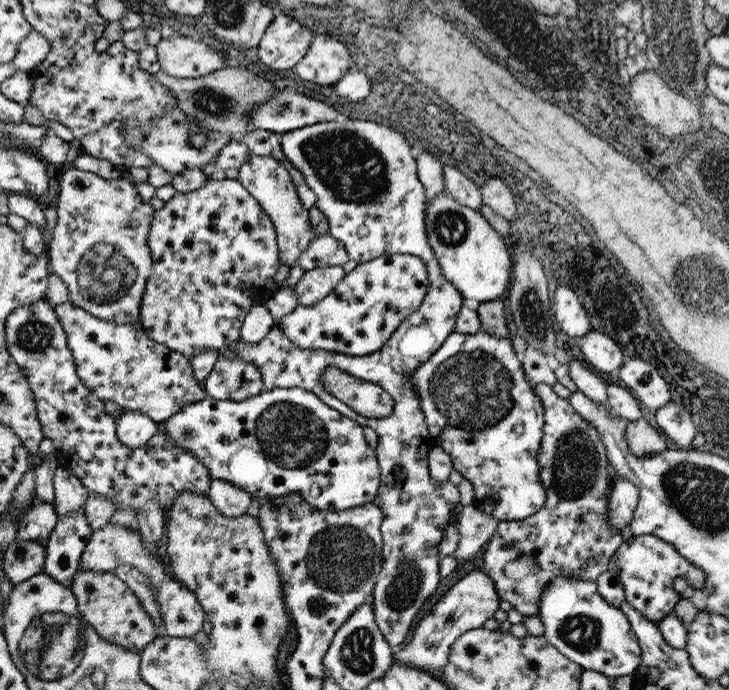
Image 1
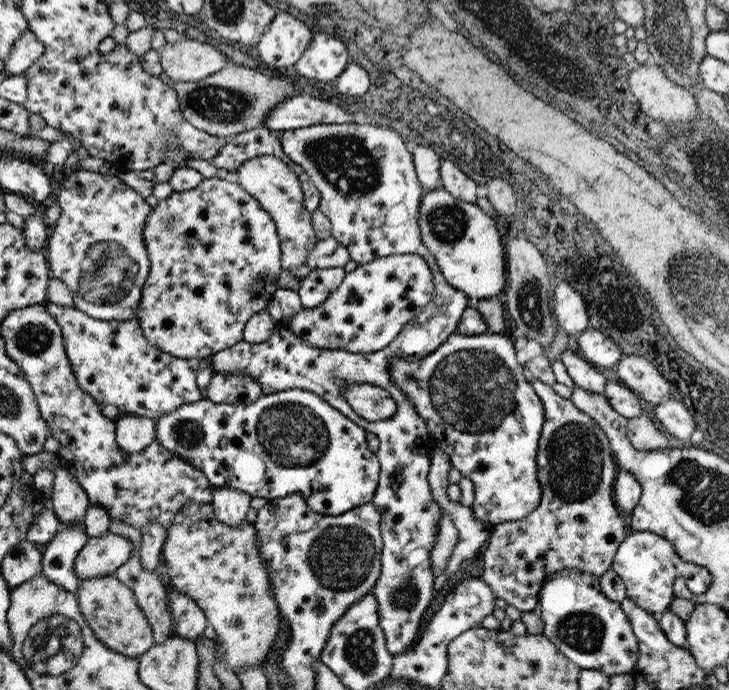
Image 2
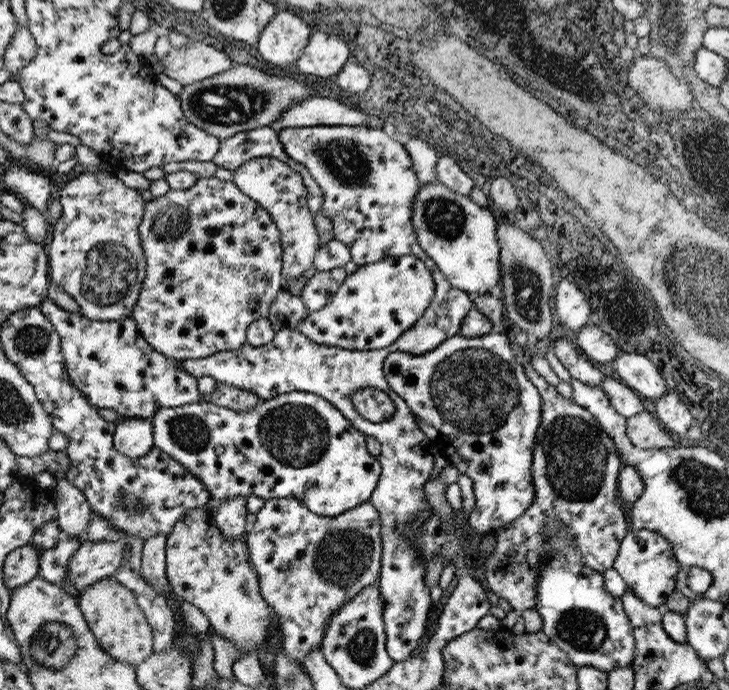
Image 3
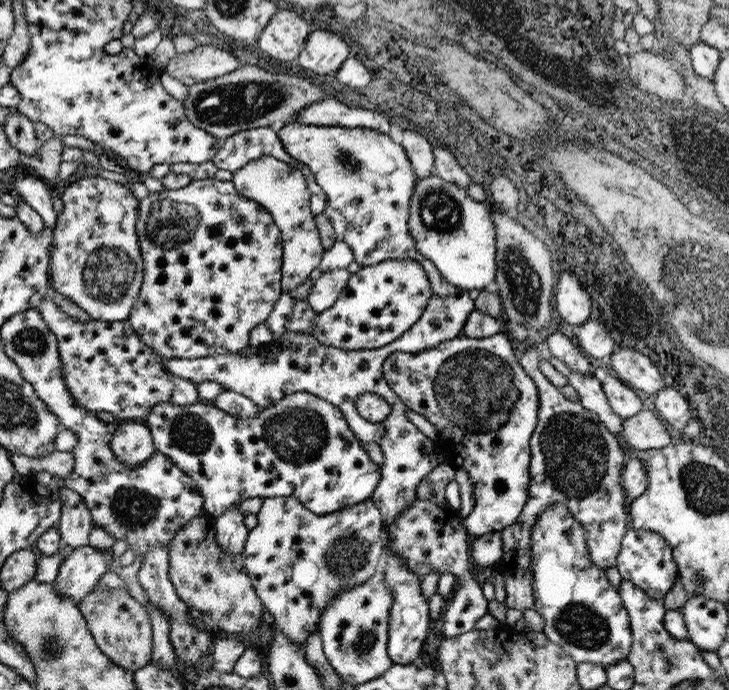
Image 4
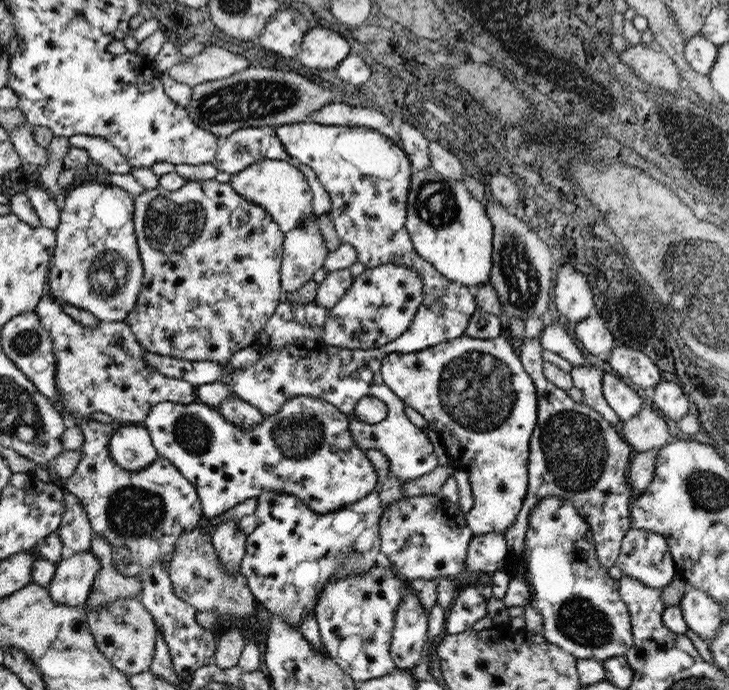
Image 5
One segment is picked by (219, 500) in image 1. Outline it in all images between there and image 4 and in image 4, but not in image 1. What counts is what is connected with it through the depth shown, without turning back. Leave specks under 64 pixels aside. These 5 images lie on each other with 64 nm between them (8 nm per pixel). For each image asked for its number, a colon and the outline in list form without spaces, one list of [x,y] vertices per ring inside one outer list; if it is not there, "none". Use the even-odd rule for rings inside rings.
2: [[[215,488],[211,492],[211,506],[215,510],[215,518],[227,526],[239,526],[245,522],[245,514],[251,506],[251,498],[245,492],[231,488]]]
3: [[[235,496],[215,508],[217,508],[217,512],[213,514],[213,520],[219,526],[219,532],[223,532],[223,536],[241,538],[245,532],[249,532],[249,528],[245,526],[247,498]]]
4: [[[237,504],[215,518],[215,540],[225,554],[241,554],[245,550],[249,530],[245,530],[243,518]]]

